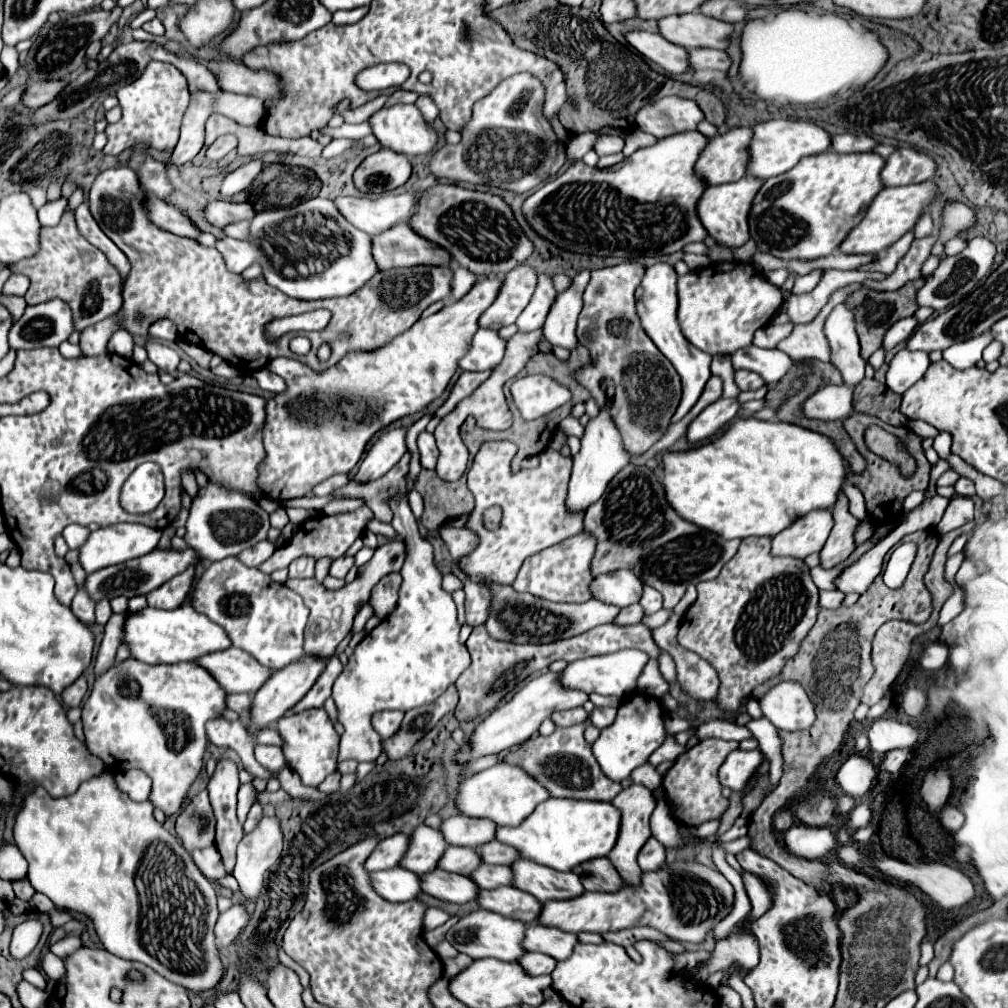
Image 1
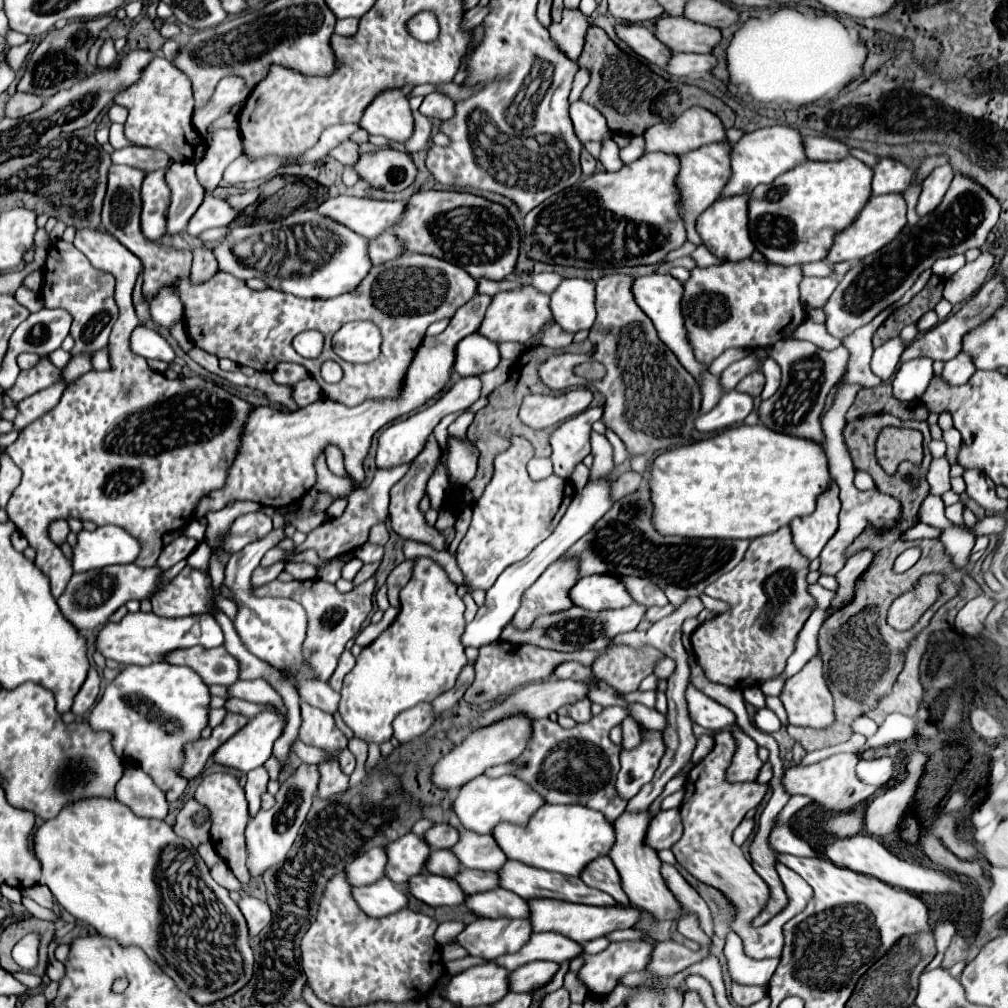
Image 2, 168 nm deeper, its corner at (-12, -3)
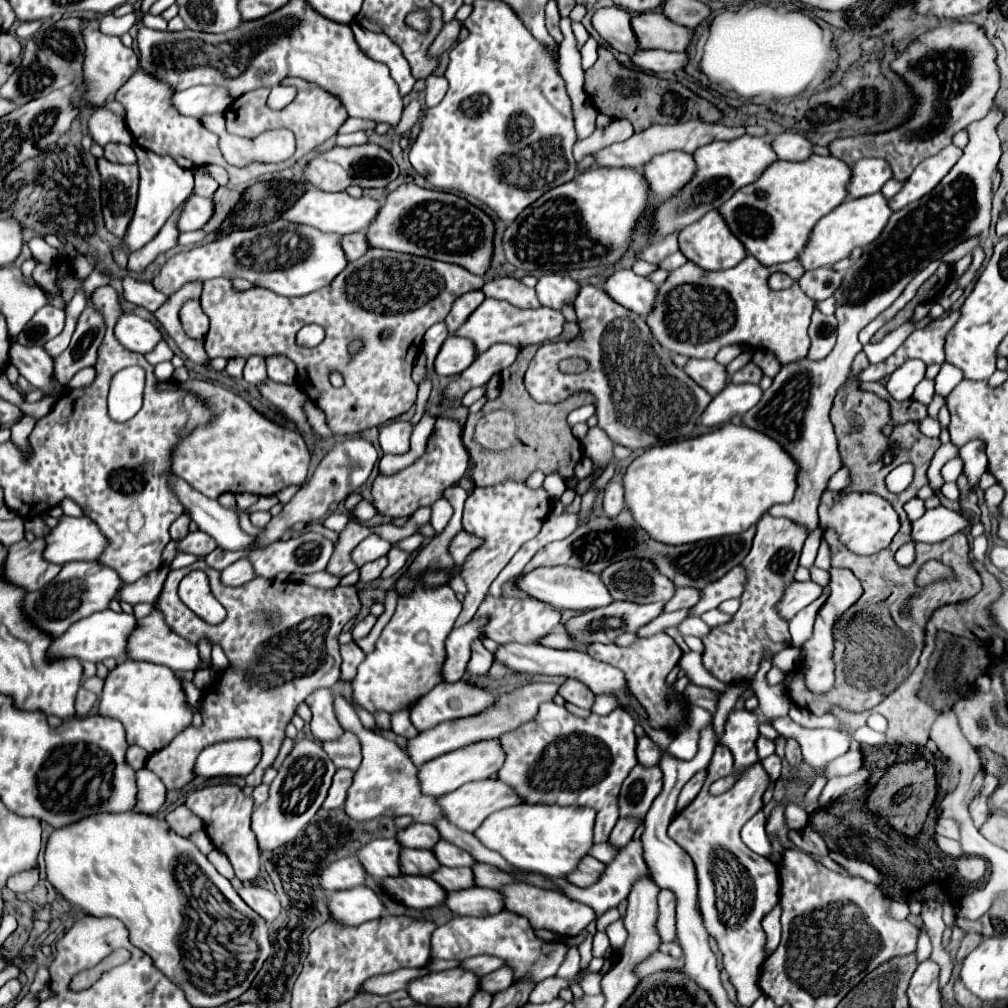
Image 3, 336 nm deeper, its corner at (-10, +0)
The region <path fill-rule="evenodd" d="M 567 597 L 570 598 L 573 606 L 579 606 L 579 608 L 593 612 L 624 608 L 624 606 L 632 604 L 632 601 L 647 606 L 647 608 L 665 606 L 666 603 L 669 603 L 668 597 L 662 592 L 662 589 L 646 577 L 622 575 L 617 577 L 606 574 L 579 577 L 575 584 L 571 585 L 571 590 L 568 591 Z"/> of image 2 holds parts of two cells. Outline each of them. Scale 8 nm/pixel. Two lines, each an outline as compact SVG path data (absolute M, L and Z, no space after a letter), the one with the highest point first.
M606 574L579 577L567 597L573 606L593 612L624 608L633 601L619 577Z
M621 575L619 576L619 580L627 588L631 600L637 602L637 604L651 608L651 606L665 606L666 603L669 603L668 597L662 592L662 589L646 577L640 578Z

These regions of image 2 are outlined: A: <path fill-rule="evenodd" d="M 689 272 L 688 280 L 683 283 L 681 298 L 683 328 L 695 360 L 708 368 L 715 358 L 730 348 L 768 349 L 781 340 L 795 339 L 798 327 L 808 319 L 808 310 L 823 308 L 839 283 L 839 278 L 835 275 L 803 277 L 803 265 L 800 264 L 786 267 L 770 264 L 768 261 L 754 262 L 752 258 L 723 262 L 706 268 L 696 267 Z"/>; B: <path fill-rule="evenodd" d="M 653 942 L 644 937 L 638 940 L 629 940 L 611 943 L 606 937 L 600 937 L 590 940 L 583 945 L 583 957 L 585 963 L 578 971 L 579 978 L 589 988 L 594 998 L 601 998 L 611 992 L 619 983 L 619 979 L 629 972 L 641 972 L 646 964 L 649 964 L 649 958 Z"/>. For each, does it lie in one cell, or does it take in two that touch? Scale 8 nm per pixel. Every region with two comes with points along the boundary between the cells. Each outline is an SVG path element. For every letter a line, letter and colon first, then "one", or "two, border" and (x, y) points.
A: two, border (803, 277), (798, 285), (799, 299), (808, 309)
B: two, border (610, 942), (598, 953), (583, 953)

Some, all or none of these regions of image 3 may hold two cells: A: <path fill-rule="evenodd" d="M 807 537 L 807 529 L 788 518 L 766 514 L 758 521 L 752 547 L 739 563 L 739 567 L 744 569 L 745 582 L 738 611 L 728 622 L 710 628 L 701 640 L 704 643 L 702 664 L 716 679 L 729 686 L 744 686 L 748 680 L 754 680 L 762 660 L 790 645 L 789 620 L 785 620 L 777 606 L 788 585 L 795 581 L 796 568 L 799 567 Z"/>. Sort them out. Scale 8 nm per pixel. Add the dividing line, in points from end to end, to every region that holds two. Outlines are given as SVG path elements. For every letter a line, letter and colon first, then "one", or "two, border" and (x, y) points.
A: one

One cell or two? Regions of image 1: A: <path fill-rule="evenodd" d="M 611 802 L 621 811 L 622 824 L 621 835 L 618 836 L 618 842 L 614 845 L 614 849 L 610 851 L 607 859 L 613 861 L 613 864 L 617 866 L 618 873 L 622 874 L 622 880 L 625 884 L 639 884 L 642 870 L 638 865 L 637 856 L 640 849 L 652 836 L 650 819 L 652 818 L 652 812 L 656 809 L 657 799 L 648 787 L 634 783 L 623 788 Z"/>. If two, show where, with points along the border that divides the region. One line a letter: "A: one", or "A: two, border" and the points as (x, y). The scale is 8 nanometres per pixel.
A: one

